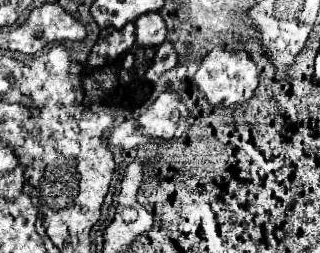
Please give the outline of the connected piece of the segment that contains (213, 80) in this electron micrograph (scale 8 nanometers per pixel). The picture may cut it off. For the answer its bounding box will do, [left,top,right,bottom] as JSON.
[196,46,260,106]

